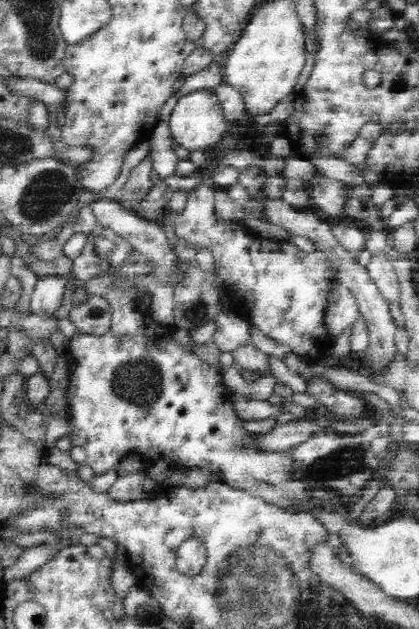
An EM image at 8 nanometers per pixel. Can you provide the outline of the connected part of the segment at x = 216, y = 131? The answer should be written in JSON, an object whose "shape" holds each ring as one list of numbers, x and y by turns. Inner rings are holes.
{"shape":[[200,89,177,98,175,106,171,108,168,121,169,134,174,142,185,148,187,152,195,152,195,150,211,149,219,143,225,134,228,119,225,118,215,93,210,89]]}

